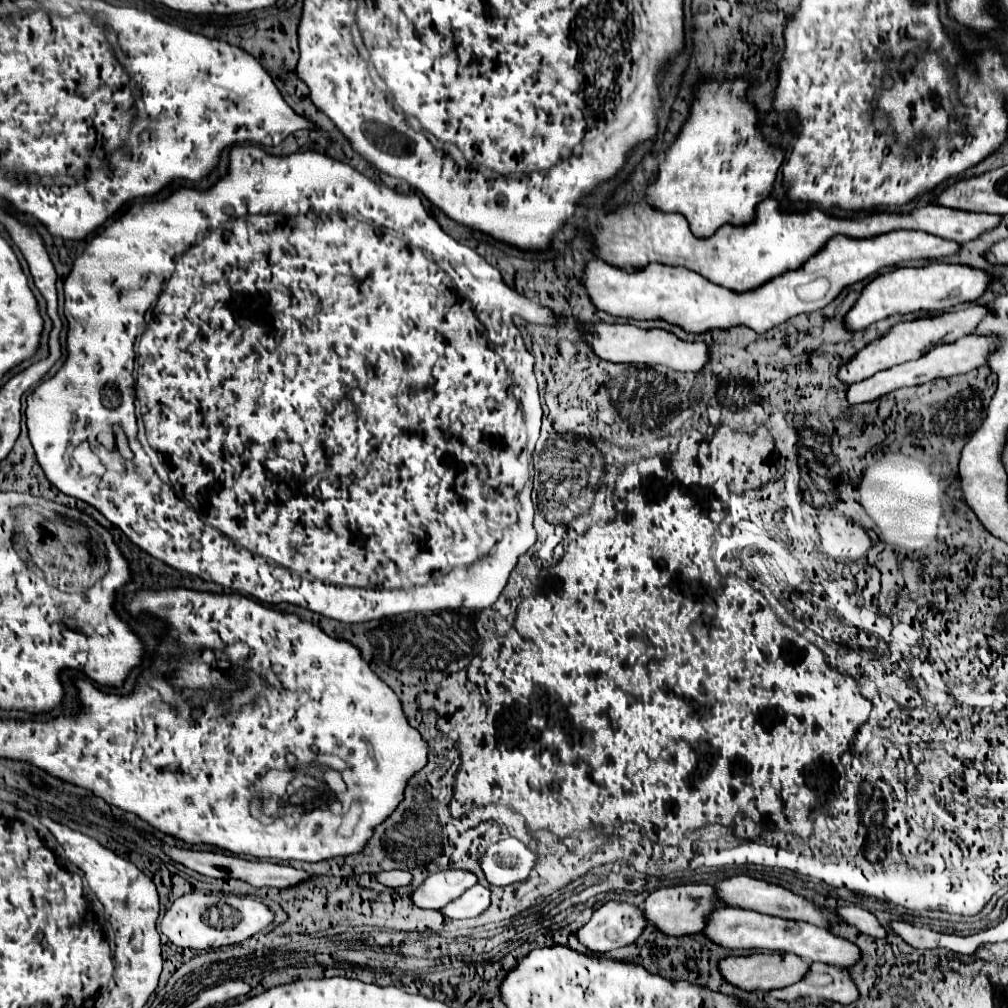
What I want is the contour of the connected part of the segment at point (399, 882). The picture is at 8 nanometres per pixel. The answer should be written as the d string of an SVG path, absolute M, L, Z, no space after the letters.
M379 871L375 873L375 879L387 887L405 887L411 883L411 873L403 871Z

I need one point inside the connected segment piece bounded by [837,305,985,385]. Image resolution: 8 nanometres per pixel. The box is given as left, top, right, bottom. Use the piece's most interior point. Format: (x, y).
(908, 341)

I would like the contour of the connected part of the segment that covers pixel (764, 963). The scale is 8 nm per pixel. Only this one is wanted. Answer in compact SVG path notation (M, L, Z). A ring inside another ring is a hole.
M763 953L763 955L747 955L747 957L725 957L719 961L719 973L721 977L731 983L733 987L741 989L741 991L769 991L769 989L779 989L779 987L787 987L795 981L799 981L799 977L803 977L803 973L807 973L809 963L803 961L801 957L795 957L793 953Z

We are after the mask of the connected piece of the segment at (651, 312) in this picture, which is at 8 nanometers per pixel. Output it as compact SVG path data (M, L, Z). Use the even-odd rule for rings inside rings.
M891 231L869 239L833 237L827 245L799 269L799 273L783 273L769 285L755 289L755 293L731 293L719 285L711 285L707 279L685 267L667 267L651 263L641 271L619 271L599 259L591 259L583 273L581 283L589 295L589 301L613 317L637 319L637 321L667 321L681 327L687 333L707 333L713 329L727 331L731 327L745 325L763 335L773 327L789 321L799 313L819 311L829 305L845 287L877 275L883 267L897 267L917 259L939 259L955 255L959 245L937 241L929 233L919 231Z

